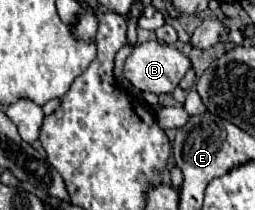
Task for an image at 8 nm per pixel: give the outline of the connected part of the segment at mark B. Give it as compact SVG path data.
M150 40L138 44L126 58L124 76L142 92L170 94L190 66L188 56L174 46Z

